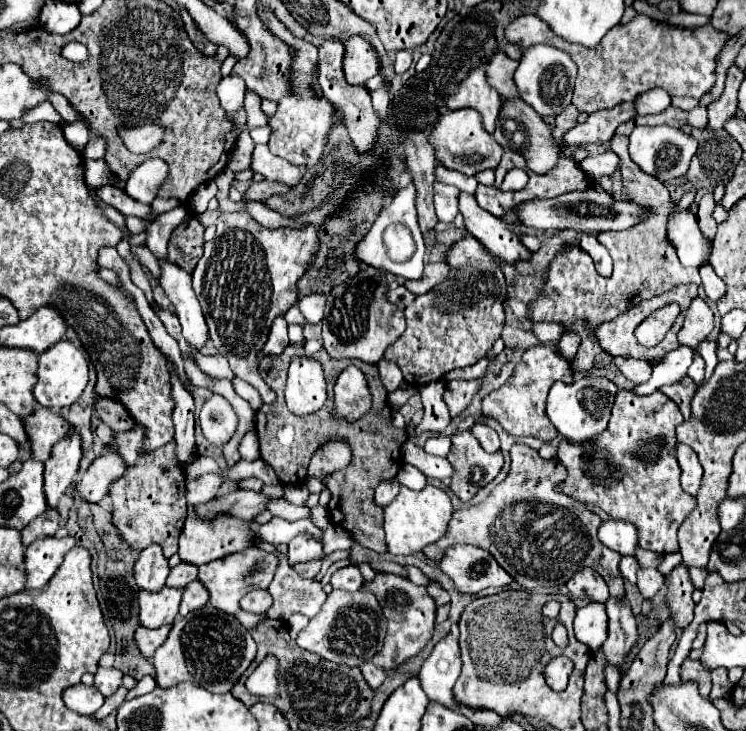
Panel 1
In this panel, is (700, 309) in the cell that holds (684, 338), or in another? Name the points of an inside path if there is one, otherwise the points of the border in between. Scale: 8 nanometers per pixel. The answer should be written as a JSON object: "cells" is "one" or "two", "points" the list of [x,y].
{"cells":"one","points":[[694,324]]}

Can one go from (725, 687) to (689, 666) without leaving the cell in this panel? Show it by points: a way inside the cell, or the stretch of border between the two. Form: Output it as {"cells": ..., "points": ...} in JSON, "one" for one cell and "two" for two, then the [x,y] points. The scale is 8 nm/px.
{"cells":"two","points":[[709,698],[712,689],[712,669]]}

